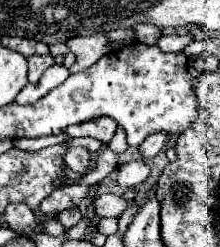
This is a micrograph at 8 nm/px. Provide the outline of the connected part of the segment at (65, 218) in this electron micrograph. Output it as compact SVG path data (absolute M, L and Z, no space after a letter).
M72 208L72 210L64 210L64 212L60 212L56 218L58 218L66 228L72 228L74 224L78 224L78 222L80 222L82 214L80 214L80 210L78 210L78 208Z

